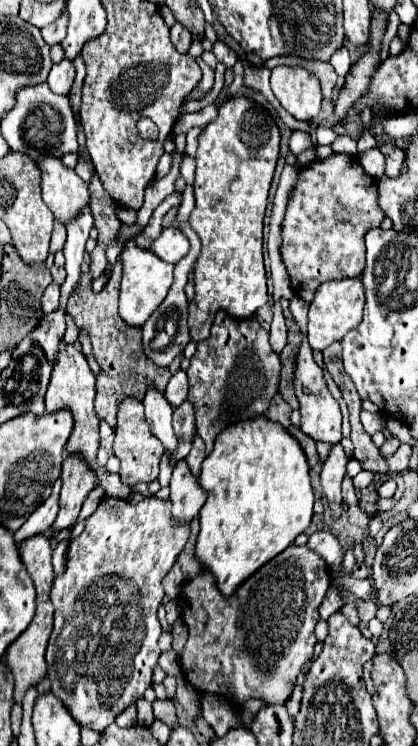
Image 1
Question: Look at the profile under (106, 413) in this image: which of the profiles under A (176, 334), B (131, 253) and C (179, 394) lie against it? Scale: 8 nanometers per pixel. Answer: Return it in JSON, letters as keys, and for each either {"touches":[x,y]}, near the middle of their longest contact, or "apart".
{"A":{"touches":[147,355]},"B":{"touches":[118,299]},"C":{"touches":[167,383]}}

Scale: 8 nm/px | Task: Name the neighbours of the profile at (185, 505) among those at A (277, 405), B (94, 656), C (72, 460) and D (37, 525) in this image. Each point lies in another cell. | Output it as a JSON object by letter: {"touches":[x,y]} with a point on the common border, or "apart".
{"A":"apart","B":{"touches":[174,514]},"C":"apart","D":"apart"}

